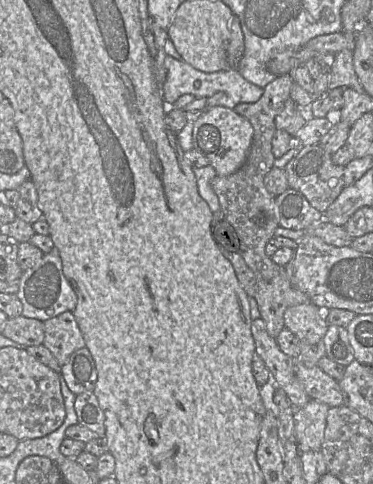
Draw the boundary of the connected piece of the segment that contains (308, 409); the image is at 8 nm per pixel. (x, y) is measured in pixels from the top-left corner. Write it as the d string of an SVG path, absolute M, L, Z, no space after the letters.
M311 399L294 414L294 432L299 452L321 451L329 406Z

